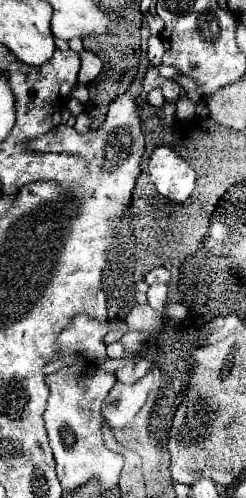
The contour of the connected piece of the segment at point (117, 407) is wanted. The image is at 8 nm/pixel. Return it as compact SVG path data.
M150 373L132 385L116 381L116 385L110 389L110 393L102 405L102 415L108 421L110 429L128 427L130 421L140 411L140 407L144 405L150 389L152 389L152 375Z

